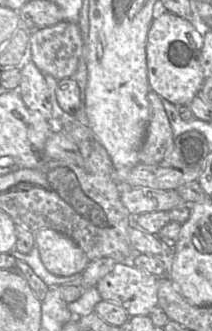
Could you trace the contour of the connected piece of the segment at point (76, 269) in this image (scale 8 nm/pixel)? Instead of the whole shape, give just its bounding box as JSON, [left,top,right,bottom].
[34,229,90,276]

